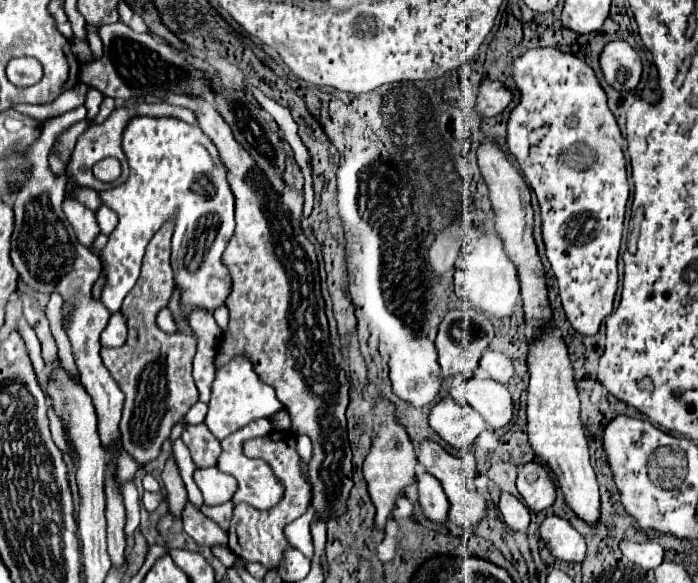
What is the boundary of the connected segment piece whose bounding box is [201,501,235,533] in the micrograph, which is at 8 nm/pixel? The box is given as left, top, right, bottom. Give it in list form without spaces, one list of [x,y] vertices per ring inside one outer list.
[[[229,501],[229,503],[223,503],[223,505],[213,505],[213,507],[203,505],[201,511],[203,511],[207,517],[211,517],[215,523],[219,523],[219,527],[221,527],[225,533],[229,533],[229,523],[231,523],[233,507],[235,507],[235,505]]]

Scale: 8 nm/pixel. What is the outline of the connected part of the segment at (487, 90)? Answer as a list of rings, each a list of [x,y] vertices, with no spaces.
[[[483,81],[477,97],[477,111],[483,117],[495,117],[507,109],[513,95],[501,81]]]

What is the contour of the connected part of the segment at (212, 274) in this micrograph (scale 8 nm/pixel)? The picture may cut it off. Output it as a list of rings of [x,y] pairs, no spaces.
[[[135,117],[125,129],[123,151],[130,169],[129,179],[115,187],[115,191],[101,193],[103,203],[119,215],[119,225],[101,251],[103,269],[107,273],[107,285],[101,297],[103,305],[111,313],[121,309],[123,297],[139,278],[151,237],[173,217],[173,271],[175,283],[181,289],[185,317],[189,317],[193,305],[209,311],[221,307],[231,291],[231,275],[221,257],[235,231],[235,199],[213,141],[197,125],[185,125],[185,121],[173,117]]]

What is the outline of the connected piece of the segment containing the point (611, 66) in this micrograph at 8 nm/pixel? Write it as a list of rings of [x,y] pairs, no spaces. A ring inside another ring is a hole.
[[[615,39],[605,45],[601,53],[601,69],[611,87],[617,91],[631,91],[637,87],[643,65],[637,51],[623,39]]]

